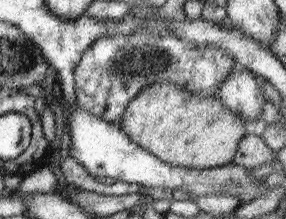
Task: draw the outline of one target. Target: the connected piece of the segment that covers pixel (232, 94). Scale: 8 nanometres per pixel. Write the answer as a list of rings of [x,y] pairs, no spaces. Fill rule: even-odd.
[[[239,67],[220,87],[216,97],[230,111],[238,113],[247,121],[254,121],[262,113],[266,99],[252,71]]]

